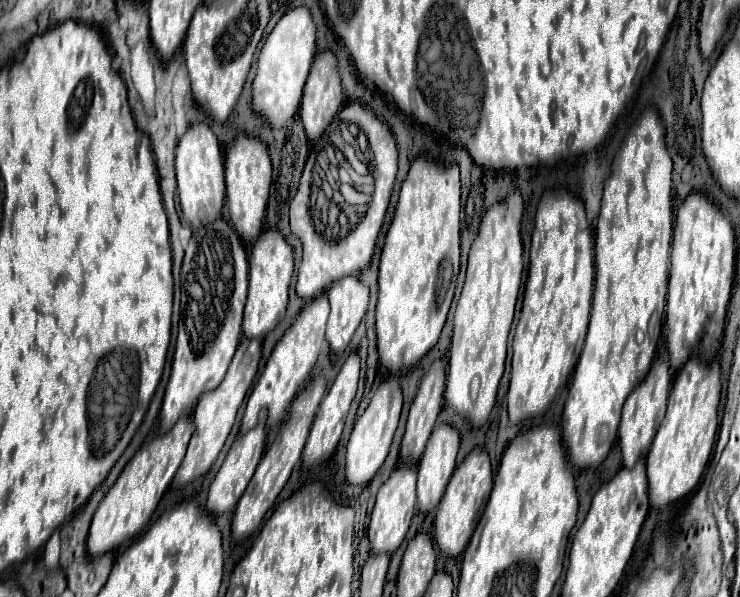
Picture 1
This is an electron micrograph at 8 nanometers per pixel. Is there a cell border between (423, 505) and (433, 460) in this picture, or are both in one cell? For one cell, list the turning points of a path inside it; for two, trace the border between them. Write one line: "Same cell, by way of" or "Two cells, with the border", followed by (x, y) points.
Same cell, by way of (428, 483)

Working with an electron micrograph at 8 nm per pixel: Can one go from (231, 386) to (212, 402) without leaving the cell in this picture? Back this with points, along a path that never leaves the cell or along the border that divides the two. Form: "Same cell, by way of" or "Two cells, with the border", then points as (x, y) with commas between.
Same cell, by way of (223, 395)

